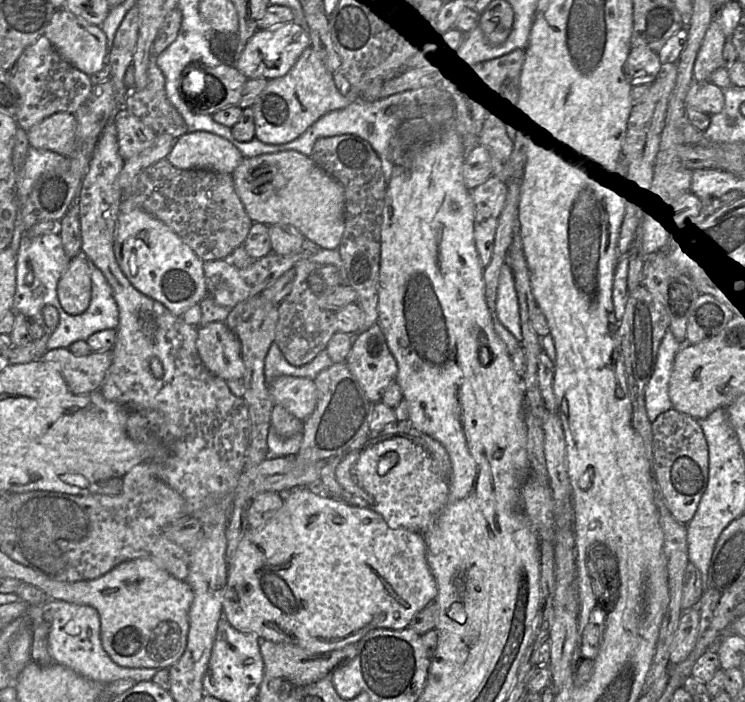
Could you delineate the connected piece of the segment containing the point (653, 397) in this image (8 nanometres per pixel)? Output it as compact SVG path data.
M668 329L658 349L653 374L644 390L645 408L651 423L672 408L668 386L675 356L682 346Z

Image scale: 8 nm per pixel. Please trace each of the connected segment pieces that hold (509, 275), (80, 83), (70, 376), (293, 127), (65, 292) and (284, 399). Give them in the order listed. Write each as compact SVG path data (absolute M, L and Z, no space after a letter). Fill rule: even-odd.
M508 263L503 265L500 272L496 297L496 313L501 325L521 343L522 333L519 302L515 290L513 273Z
M45 35L24 49L7 74L21 100L20 108L14 118L18 126L27 132L54 113L74 114L87 99L93 86L90 75L65 61Z
M57 348L48 350L39 360L59 364L64 380L70 391L75 395L84 395L99 390L106 372L112 363L112 352L111 350L96 351L86 356L75 356L68 348Z
M310 46L305 49L286 75L269 80L266 88L259 95L254 105L251 106L254 112L255 137L263 143L273 145L291 142L302 135L325 114L344 109L355 101L349 100L339 92L335 85L334 74L325 67L318 54Z
M79 252L72 258L57 285L57 295L65 312L82 314L91 300L90 261Z
M282 375L268 389L274 404L283 406L303 422L315 410L317 388L312 379Z

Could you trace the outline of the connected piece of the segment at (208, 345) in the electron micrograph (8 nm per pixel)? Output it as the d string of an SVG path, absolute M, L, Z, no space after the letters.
M210 322L198 328L196 348L204 366L225 380L242 380L245 365L241 343L224 322Z

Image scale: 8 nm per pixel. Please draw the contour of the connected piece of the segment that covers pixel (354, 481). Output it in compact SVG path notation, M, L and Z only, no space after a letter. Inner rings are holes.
M408 422L388 424L379 435L370 435L360 447L342 456L320 461L326 461L319 479L326 495L377 512L391 528L405 528L423 534L448 499L452 466L446 449L430 436L412 428Z

